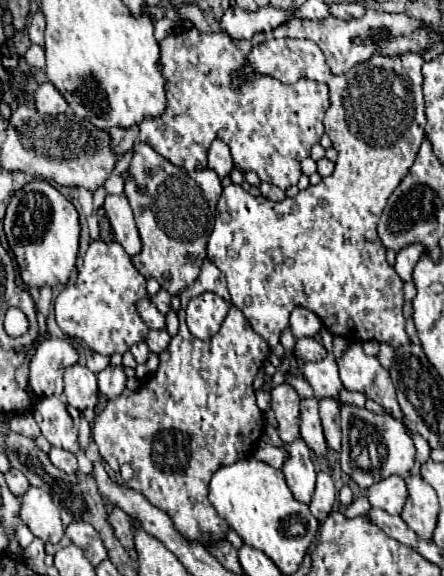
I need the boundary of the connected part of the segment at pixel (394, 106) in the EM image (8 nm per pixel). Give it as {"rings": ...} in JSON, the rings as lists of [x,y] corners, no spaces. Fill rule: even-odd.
{"rings":[[[406,53],[406,55],[400,55],[396,59],[392,57],[382,57],[382,55],[374,55],[368,63],[362,63],[362,65],[356,65],[352,67],[348,73],[342,73],[342,75],[336,75],[328,87],[330,87],[330,109],[326,111],[326,119],[324,119],[324,127],[326,127],[326,133],[330,135],[332,143],[334,143],[334,149],[338,151],[338,159],[336,159],[336,169],[330,177],[324,177],[318,185],[310,185],[308,189],[300,191],[296,197],[286,197],[284,201],[270,201],[262,195],[254,197],[250,195],[248,191],[244,191],[240,185],[234,185],[230,183],[228,187],[224,187],[222,191],[222,197],[218,201],[218,207],[216,207],[216,221],[214,221],[214,231],[210,235],[210,241],[208,241],[208,259],[224,273],[226,281],[228,281],[228,291],[230,291],[230,303],[234,307],[238,307],[244,317],[250,321],[252,329],[262,335],[270,347],[276,347],[278,341],[280,341],[280,333],[288,327],[288,317],[292,313],[294,307],[302,305],[310,311],[314,311],[320,321],[324,323],[324,327],[332,333],[332,335],[340,335],[340,337],[346,337],[350,341],[358,341],[358,343],[364,343],[364,341],[378,341],[378,343],[388,343],[392,347],[402,347],[402,345],[410,345],[410,337],[404,329],[404,315],[402,315],[402,307],[404,307],[404,291],[402,291],[402,285],[404,281],[396,275],[394,267],[390,267],[386,263],[386,249],[376,233],[376,225],[378,225],[378,219],[382,215],[382,209],[386,207],[388,203],[388,197],[392,195],[392,191],[398,187],[398,183],[402,181],[402,177],[408,173],[408,169],[412,167],[414,159],[416,159],[416,153],[420,149],[420,143],[424,141],[424,125],[426,125],[426,115],[424,115],[424,99],[422,99],[422,55],[418,53]]]}

